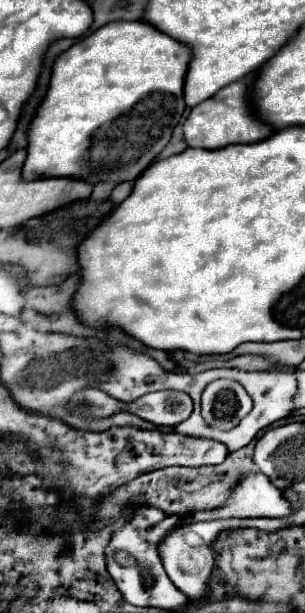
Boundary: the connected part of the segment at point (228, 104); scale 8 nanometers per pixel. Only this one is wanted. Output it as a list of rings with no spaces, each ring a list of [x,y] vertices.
[[[255,73],[247,75],[247,79],[239,79],[223,91],[217,91],[211,99],[199,103],[197,107],[191,109],[187,121],[183,123],[183,135],[187,141],[187,147],[199,147],[199,149],[221,149],[227,145],[237,145],[237,143],[257,143],[267,139],[273,129],[267,127],[263,121],[259,121],[249,105],[249,85],[253,83]]]

